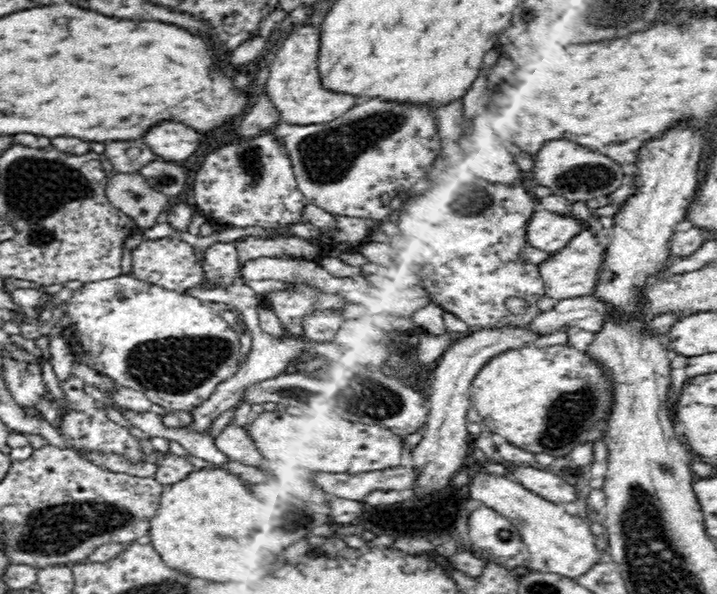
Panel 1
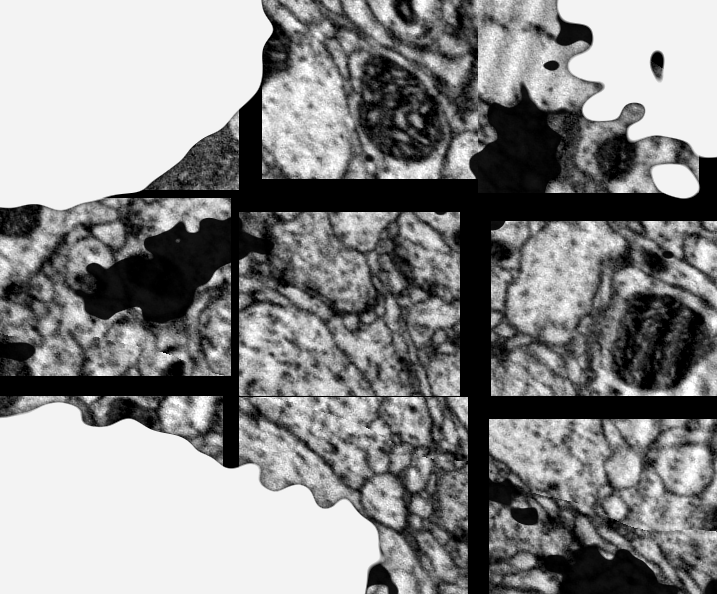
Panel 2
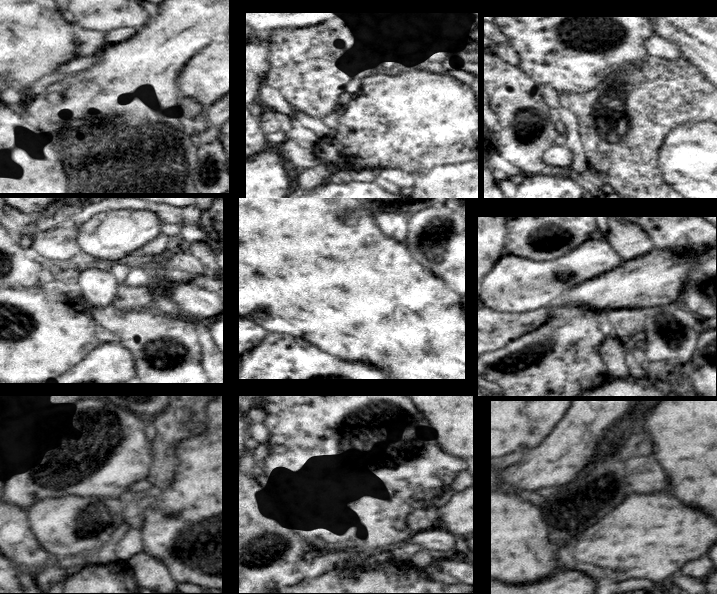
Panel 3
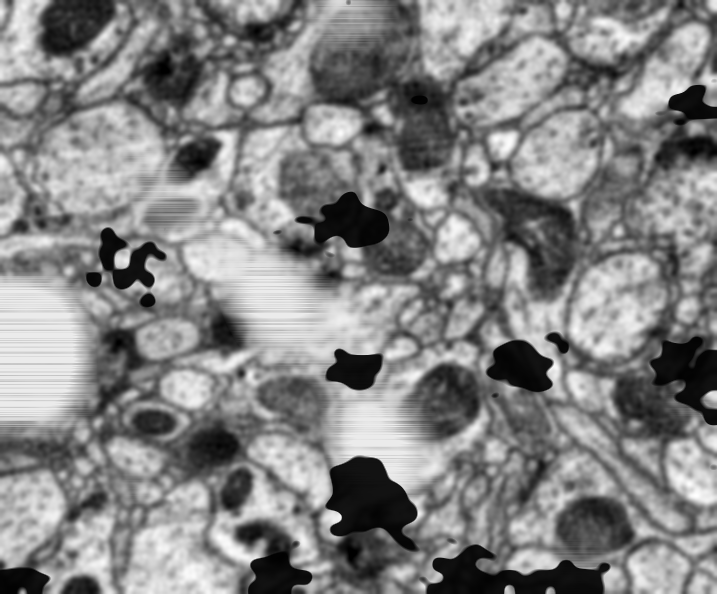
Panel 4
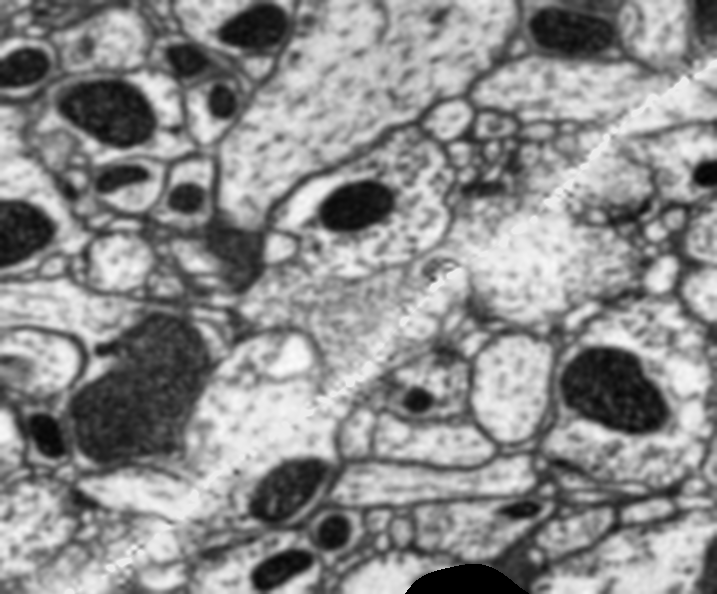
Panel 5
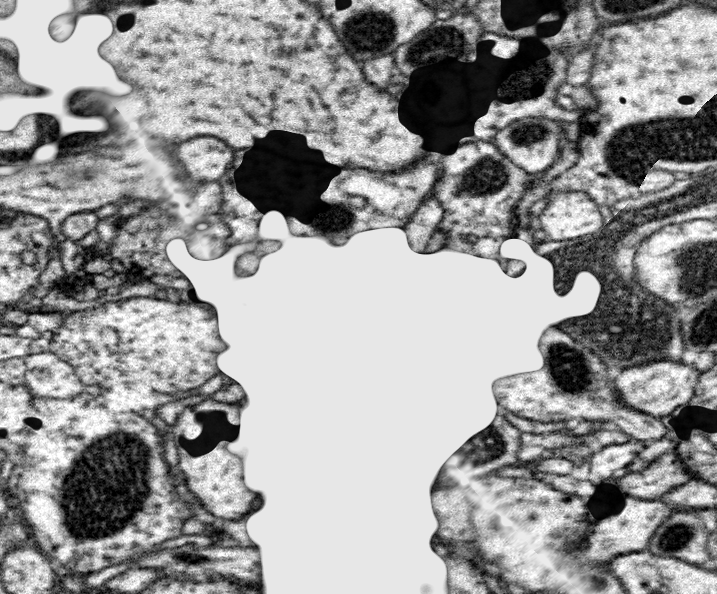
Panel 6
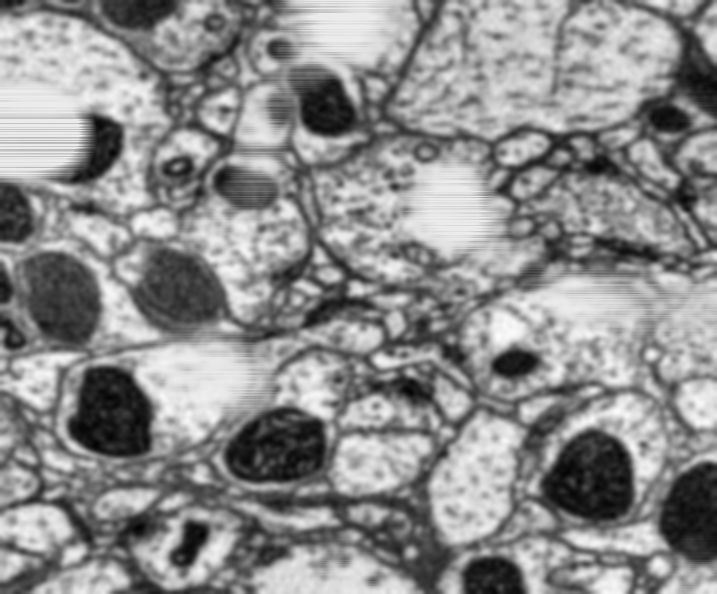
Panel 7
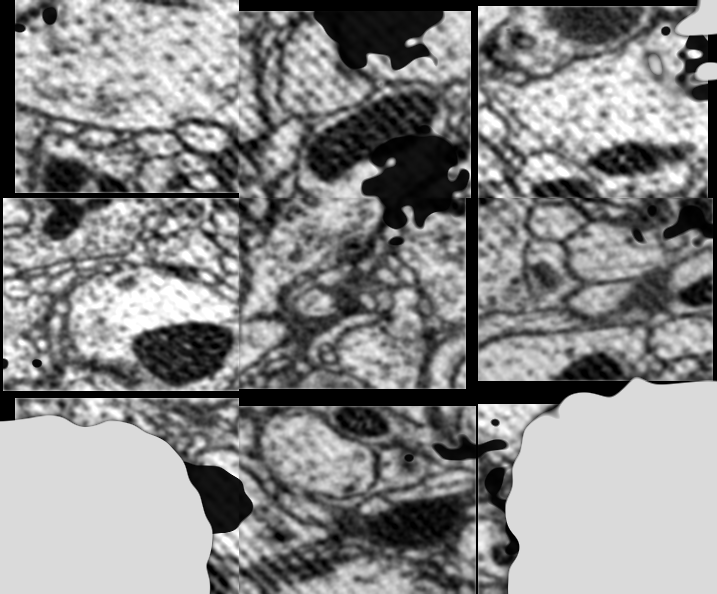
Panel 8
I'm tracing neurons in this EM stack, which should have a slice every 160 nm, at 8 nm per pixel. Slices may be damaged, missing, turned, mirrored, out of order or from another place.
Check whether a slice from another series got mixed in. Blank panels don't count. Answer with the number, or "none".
4

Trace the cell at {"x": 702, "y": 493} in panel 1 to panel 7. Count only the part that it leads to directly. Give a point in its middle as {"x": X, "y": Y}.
{"x": 34, "y": 527}

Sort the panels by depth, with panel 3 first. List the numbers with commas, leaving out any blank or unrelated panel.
3, 5, 6, 2, 7, 8, 1

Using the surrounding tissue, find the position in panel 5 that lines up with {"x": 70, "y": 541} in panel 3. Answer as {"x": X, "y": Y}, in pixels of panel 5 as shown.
{"x": 127, "y": 197}

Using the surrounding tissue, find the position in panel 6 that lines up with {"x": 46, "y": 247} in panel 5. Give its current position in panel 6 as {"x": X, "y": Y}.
{"x": 636, "y": 178}

